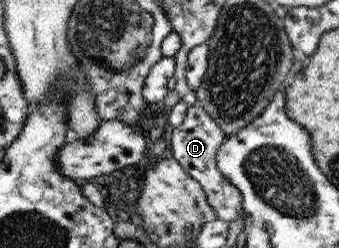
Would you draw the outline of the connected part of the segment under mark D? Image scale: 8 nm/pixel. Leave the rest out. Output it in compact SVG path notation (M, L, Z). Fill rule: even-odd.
M201 105L187 109L186 118L181 126L170 128L168 156L173 157L199 184L201 184L213 212L217 219L226 223L239 220L245 216L241 193L235 188L217 168L217 149L229 135L225 135L221 128L210 118Z

